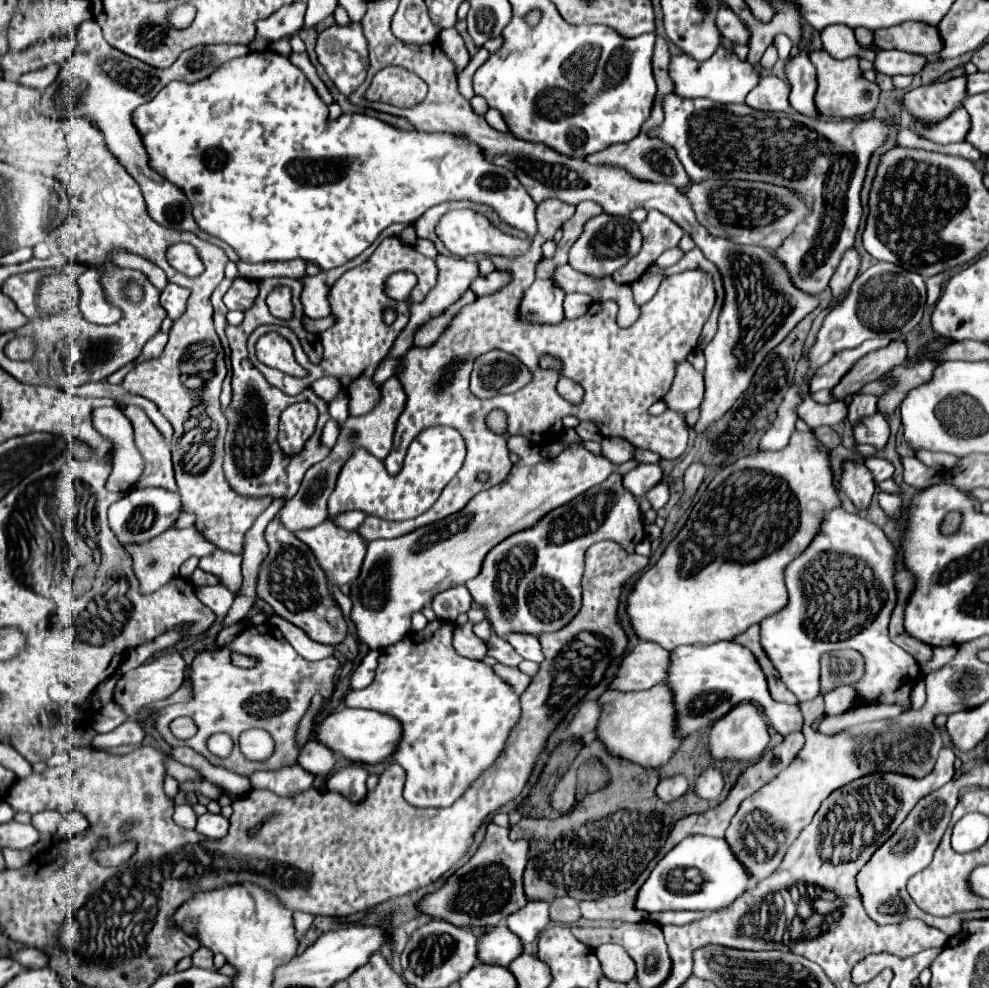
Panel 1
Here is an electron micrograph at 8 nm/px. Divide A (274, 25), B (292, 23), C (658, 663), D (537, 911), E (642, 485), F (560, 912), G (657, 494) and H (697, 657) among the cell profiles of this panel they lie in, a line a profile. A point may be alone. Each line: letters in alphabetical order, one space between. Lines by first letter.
A B
C
D
E
F
G
H

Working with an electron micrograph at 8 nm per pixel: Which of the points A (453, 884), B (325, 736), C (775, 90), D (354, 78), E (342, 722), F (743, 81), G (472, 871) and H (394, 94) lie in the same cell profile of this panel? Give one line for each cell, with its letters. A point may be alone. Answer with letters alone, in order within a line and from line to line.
A G
B E
C
D
F
H

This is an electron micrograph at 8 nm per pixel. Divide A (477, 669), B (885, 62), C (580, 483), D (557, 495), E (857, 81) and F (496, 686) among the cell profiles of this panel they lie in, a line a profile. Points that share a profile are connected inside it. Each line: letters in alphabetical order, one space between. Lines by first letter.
A F
B
C D
E

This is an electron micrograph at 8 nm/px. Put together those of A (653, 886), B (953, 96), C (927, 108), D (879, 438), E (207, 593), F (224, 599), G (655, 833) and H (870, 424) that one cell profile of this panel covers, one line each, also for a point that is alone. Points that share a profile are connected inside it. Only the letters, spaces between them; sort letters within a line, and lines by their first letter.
A
B C
D H
E F
G

